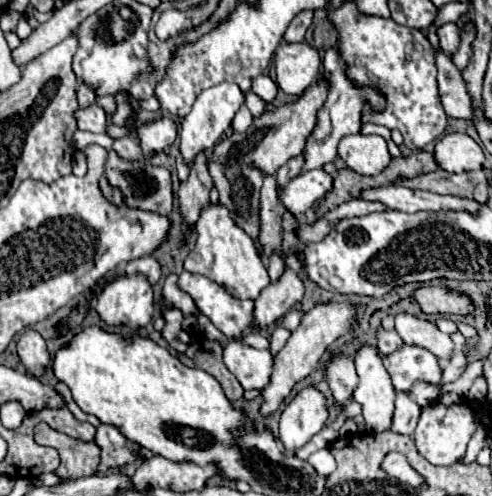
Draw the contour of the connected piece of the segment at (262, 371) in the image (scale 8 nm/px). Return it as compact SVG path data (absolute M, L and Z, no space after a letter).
M229 341L223 351L227 369L237 377L243 389L263 389L271 377L271 351L259 351L239 341Z

